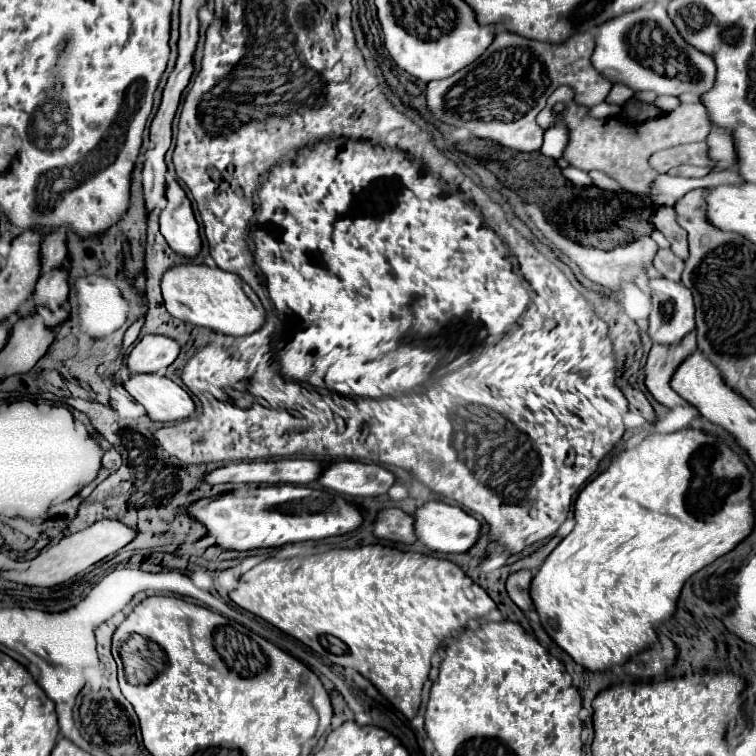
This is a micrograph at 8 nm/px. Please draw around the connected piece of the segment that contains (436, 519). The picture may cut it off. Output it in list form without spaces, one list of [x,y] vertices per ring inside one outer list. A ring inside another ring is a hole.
[[[425,502],[423,506],[417,508],[415,512],[415,532],[421,544],[435,552],[445,552],[445,554],[465,554],[469,552],[481,534],[481,524],[475,520],[471,514],[463,512],[459,506],[449,506],[445,502]]]

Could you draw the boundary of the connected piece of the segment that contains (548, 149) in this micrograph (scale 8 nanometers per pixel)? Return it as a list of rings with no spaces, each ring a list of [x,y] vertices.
[[[555,124],[551,130],[545,132],[541,154],[549,156],[549,158],[561,158],[561,152],[567,144],[565,136],[567,136],[567,128],[563,124]]]

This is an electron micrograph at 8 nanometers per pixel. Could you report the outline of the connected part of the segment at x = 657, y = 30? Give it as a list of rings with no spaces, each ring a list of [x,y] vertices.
[[[663,2],[647,4],[639,10],[617,16],[597,30],[597,48],[591,56],[593,66],[613,84],[625,84],[633,92],[655,92],[657,96],[681,96],[685,92],[705,94],[713,88],[717,66],[713,56],[697,52],[677,32],[673,20],[669,20],[667,6]]]

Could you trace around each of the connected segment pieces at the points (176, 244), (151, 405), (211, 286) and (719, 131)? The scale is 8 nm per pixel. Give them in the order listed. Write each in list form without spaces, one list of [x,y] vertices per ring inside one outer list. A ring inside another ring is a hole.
[[[169,182],[167,184],[167,200],[169,204],[163,208],[161,212],[161,234],[167,240],[169,248],[173,248],[173,252],[177,252],[183,258],[195,258],[201,252],[201,236],[199,236],[199,224],[193,216],[191,210],[191,202],[185,196],[183,188],[177,182]]]
[[[135,374],[125,382],[125,388],[139,404],[145,406],[149,418],[155,422],[179,422],[195,412],[195,402],[189,392],[163,374]]]
[[[179,264],[169,268],[163,274],[161,290],[165,308],[171,316],[227,336],[237,338],[253,334],[265,324],[267,318],[261,300],[249,288],[249,284],[245,284],[237,274],[229,274],[219,268],[209,268],[205,264]]]
[[[713,126],[711,134],[707,138],[709,144],[709,156],[717,160],[717,166],[721,168],[731,168],[735,164],[735,154],[733,154],[733,140],[727,128]]]

